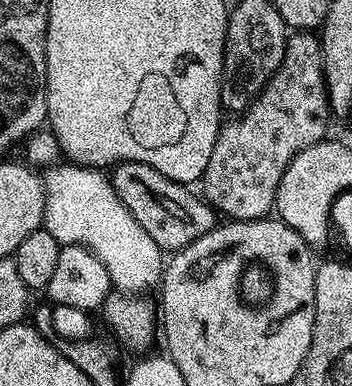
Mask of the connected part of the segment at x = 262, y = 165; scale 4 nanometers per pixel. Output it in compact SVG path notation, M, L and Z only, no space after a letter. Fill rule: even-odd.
M308 30L297 31L289 35L278 70L253 104L221 123L214 154L210 154L202 177L203 199L229 221L265 219L276 207L278 186L290 162L302 150L325 139L328 116L320 37Z

